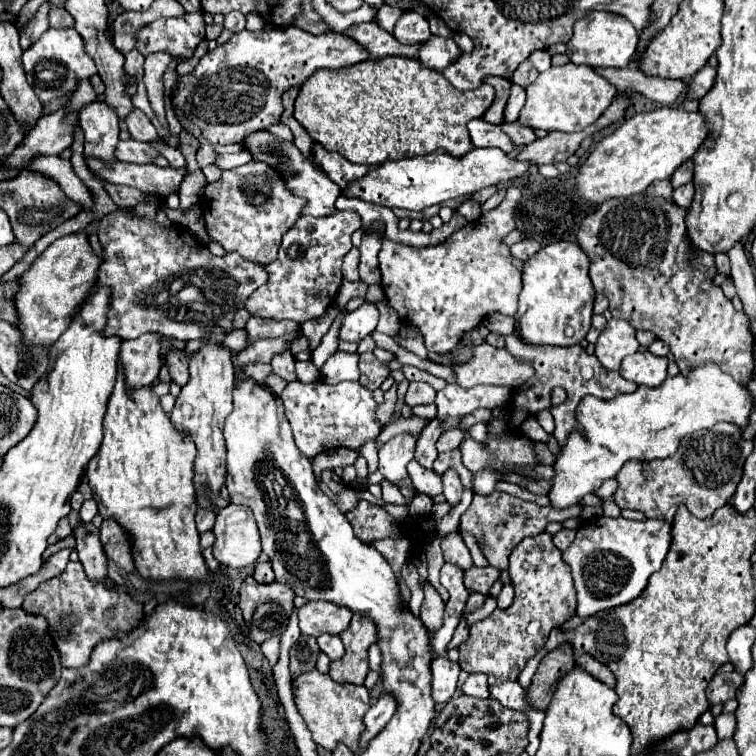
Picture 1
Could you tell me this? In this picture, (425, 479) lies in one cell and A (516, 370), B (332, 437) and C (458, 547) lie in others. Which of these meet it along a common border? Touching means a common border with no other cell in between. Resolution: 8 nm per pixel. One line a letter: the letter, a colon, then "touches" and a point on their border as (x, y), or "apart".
A: apart
B: apart
C: apart

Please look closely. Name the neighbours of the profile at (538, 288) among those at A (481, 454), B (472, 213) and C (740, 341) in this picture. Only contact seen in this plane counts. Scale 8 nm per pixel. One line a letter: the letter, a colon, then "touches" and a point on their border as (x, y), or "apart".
A: apart
B: apart
C: touches (589, 264)

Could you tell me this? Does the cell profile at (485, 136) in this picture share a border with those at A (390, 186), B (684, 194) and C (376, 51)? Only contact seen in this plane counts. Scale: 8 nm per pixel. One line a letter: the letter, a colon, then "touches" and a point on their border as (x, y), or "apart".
A: touches (492, 146)
B: apart
C: apart

